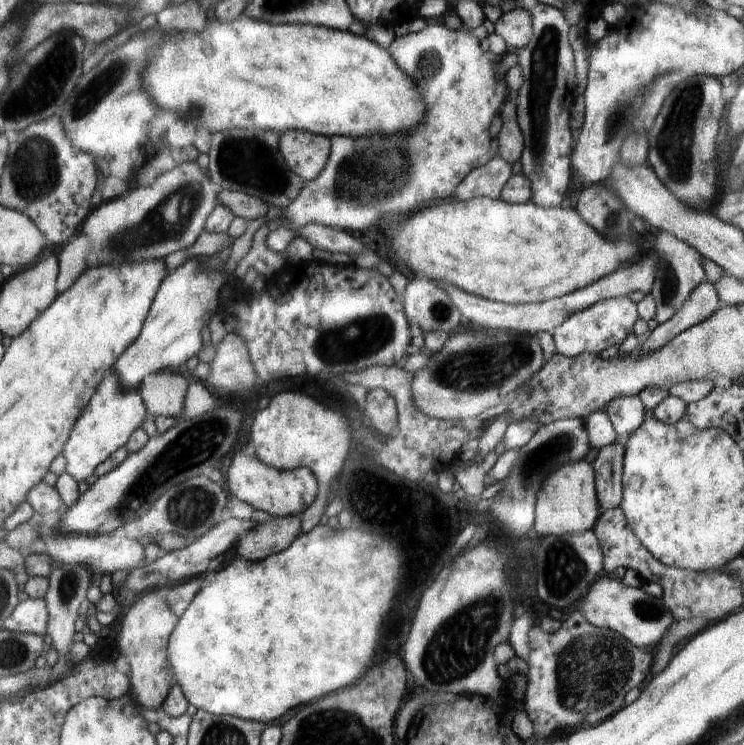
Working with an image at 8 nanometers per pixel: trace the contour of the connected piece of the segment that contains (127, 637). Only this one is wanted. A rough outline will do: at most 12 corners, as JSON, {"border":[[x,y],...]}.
{"border":[[144,594],[118,638],[130,694],[180,717],[190,706],[166,652],[178,617]]}

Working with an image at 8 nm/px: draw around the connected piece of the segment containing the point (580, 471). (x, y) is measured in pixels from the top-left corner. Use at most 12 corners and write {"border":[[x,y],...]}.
{"border":[[594,465],[561,467],[537,493],[540,535],[593,529]]}

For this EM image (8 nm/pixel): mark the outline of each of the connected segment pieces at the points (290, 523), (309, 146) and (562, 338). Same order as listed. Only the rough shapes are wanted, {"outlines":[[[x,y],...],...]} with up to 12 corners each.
{"outlines":[[[300,516],[255,524],[236,556],[264,561],[302,532]],[[279,134],[284,164],[304,182],[330,157],[330,137]],[[613,297],[572,314],[552,332],[556,353],[601,354],[621,345],[637,304]]]}

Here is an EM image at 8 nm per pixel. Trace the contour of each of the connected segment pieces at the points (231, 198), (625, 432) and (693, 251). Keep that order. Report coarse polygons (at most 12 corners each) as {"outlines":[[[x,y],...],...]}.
{"outlines":[[[221,190],[217,201],[234,217],[256,220],[271,208],[256,196]],[[618,396],[604,409],[625,444],[645,422],[638,396]],[[656,230],[649,295],[658,325],[670,320],[708,275],[702,254]]]}

